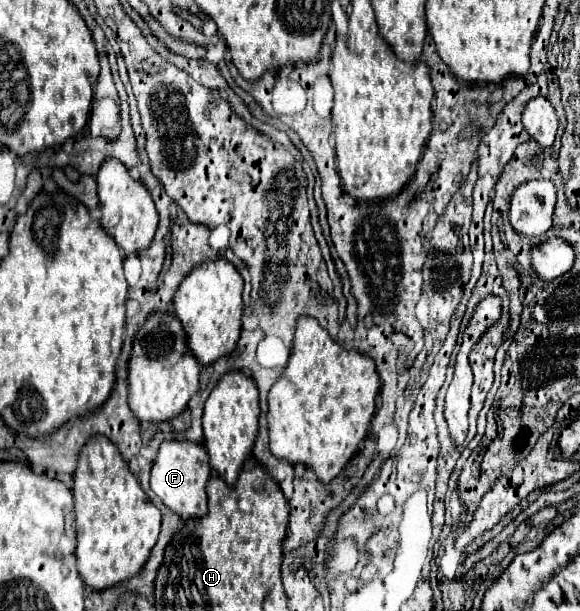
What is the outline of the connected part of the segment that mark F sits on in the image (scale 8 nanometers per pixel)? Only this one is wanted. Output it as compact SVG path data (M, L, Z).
M164 440L152 466L150 486L160 496L160 500L182 520L202 518L208 512L206 482L210 480L210 472L212 468L208 464L208 452L204 452L204 446L188 440Z

